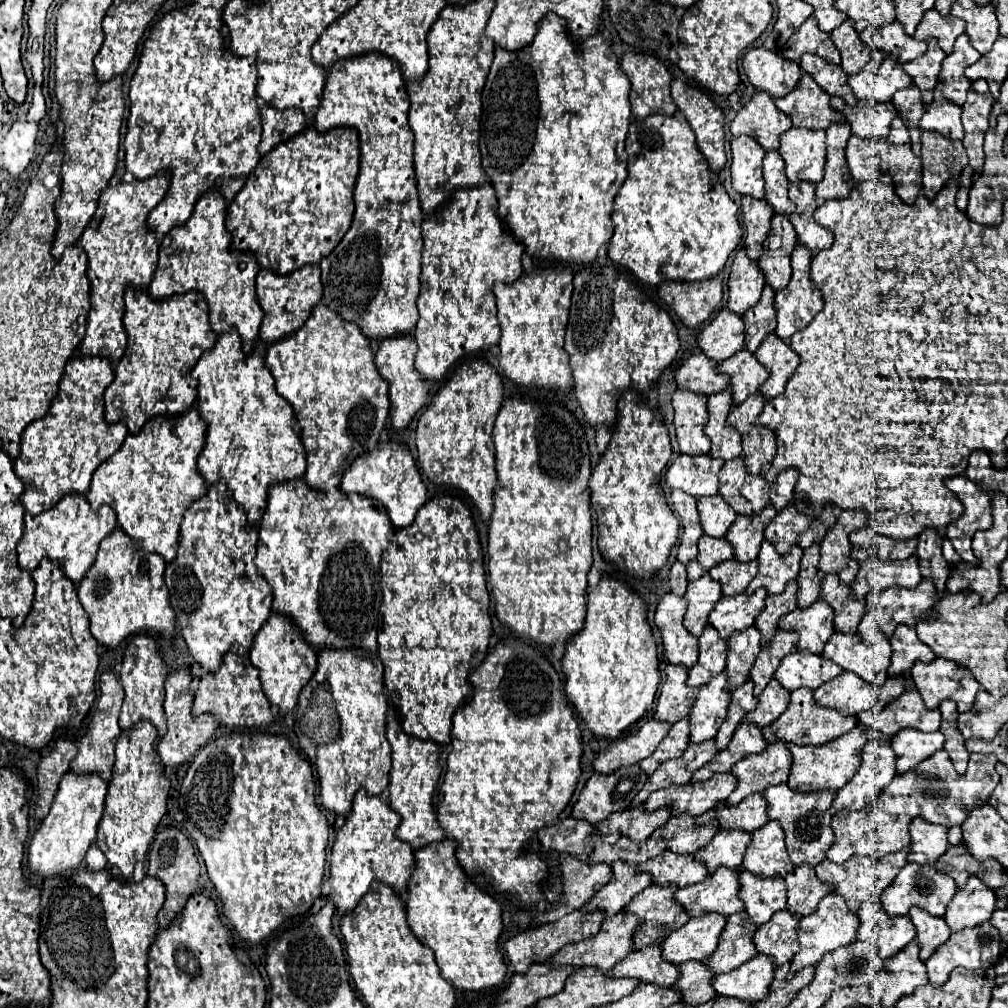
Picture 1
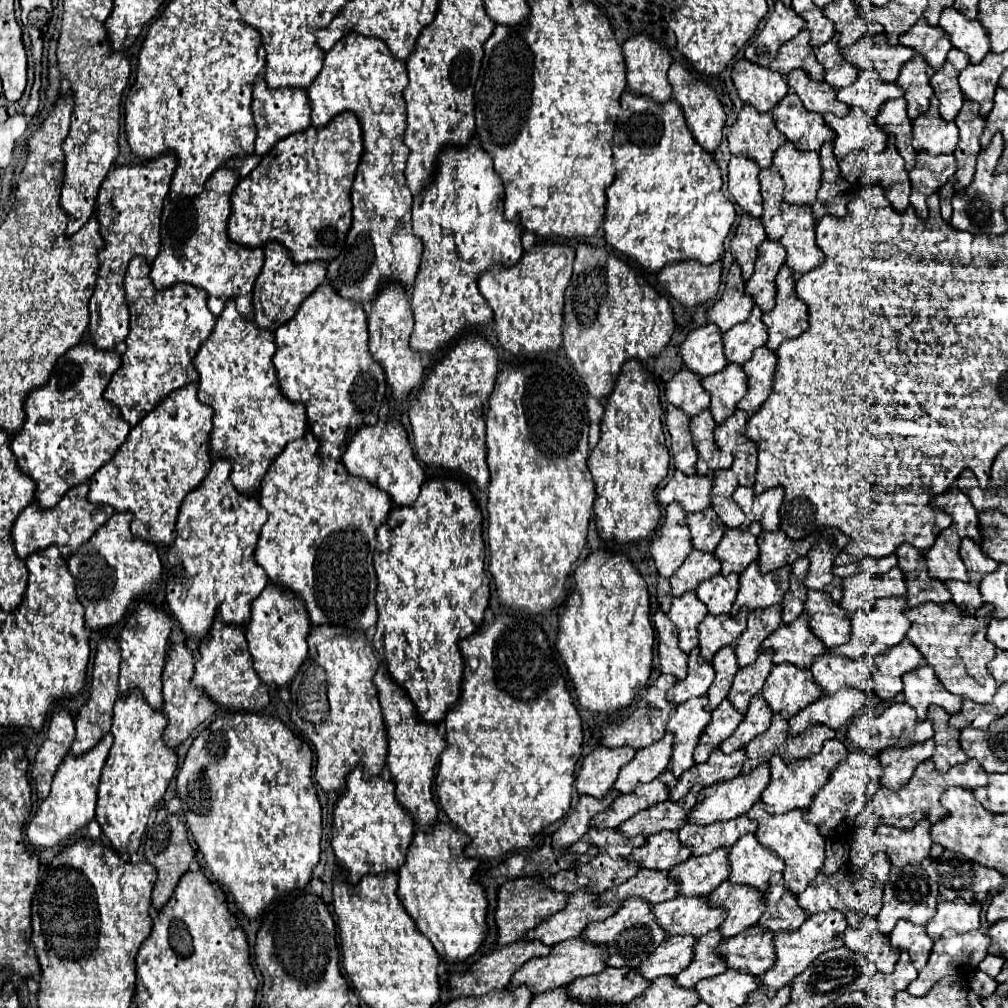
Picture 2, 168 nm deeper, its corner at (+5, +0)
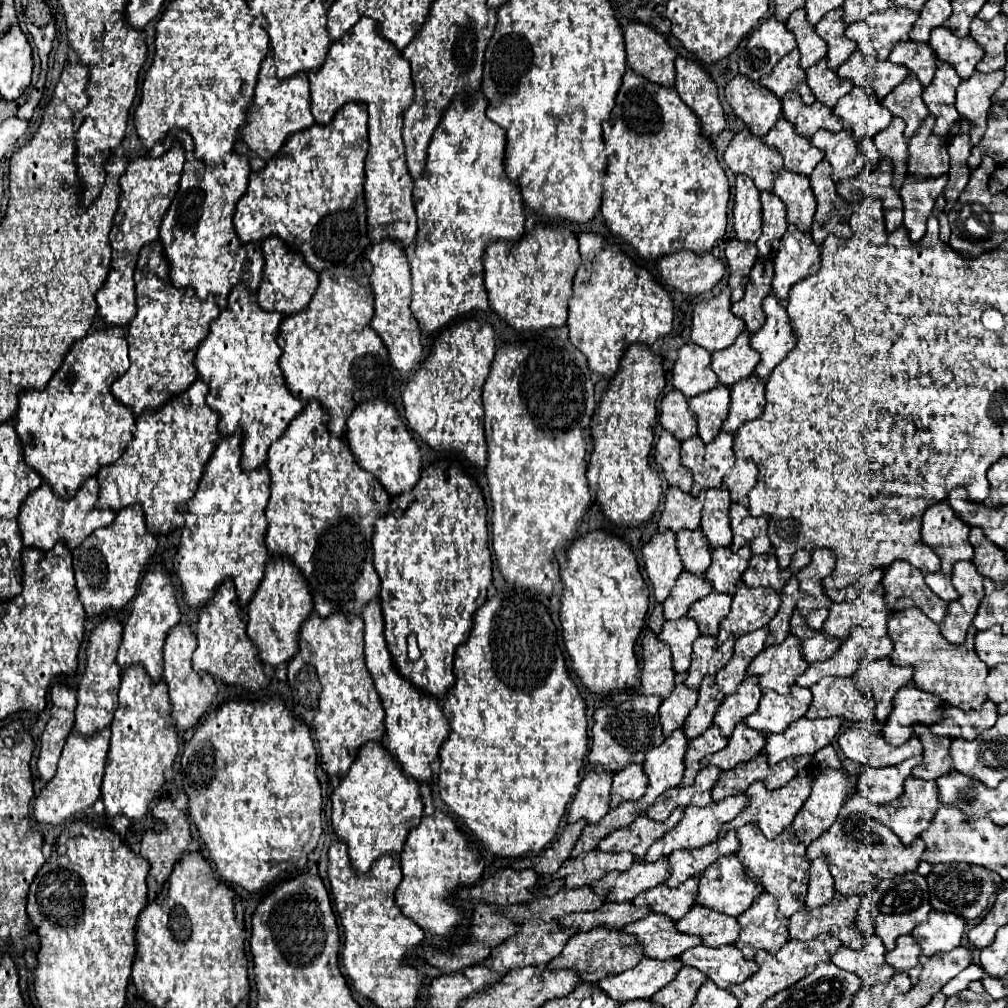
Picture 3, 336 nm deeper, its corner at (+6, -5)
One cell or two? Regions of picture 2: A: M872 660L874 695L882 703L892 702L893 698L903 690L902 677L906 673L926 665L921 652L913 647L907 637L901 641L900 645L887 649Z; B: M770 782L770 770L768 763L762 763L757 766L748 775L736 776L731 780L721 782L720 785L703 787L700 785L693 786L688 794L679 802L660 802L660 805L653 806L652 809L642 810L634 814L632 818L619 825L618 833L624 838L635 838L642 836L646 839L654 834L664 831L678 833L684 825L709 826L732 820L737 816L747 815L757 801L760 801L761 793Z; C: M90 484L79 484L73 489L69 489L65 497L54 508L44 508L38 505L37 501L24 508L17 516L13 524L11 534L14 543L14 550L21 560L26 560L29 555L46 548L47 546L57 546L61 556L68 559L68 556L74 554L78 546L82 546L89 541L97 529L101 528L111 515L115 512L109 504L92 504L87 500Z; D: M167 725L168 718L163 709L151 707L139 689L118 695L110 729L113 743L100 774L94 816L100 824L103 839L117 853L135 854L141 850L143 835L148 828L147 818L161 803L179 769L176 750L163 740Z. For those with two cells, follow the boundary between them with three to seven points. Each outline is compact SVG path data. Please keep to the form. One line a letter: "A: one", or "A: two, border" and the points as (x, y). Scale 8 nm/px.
A: one
B: two, border (703, 787), (696, 794), (695, 805), (685, 815), (686, 824)
C: one
D: one

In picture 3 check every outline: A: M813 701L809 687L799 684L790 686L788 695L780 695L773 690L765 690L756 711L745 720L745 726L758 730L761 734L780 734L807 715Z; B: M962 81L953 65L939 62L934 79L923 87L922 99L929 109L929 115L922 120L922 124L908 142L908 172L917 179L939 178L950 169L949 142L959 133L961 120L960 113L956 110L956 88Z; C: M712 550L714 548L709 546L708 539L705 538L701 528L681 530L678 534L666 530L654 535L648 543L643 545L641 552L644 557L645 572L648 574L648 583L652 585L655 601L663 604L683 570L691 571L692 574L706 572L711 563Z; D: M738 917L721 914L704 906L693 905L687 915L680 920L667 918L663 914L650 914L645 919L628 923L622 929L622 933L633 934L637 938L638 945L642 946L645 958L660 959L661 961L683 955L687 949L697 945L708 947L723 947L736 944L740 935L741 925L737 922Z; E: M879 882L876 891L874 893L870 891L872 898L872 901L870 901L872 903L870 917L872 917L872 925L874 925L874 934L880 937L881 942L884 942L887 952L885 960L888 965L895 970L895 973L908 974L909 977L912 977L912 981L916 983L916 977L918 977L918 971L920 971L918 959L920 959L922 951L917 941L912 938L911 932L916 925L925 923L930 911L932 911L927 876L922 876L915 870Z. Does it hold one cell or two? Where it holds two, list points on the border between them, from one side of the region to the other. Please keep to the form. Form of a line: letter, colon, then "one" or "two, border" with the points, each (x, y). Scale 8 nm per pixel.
A: one
B: two, border (929, 114), (932, 115), (935, 121), (933, 131), (948, 142)
C: two, border (676, 534), (676, 550), (679, 553), (684, 569)
D: two, border (677, 921), (675, 927), (678, 930), (683, 933), (695, 934), (703, 943)
E: two, border (910, 934), (901, 934), (895, 940), (893, 948), (887, 952)

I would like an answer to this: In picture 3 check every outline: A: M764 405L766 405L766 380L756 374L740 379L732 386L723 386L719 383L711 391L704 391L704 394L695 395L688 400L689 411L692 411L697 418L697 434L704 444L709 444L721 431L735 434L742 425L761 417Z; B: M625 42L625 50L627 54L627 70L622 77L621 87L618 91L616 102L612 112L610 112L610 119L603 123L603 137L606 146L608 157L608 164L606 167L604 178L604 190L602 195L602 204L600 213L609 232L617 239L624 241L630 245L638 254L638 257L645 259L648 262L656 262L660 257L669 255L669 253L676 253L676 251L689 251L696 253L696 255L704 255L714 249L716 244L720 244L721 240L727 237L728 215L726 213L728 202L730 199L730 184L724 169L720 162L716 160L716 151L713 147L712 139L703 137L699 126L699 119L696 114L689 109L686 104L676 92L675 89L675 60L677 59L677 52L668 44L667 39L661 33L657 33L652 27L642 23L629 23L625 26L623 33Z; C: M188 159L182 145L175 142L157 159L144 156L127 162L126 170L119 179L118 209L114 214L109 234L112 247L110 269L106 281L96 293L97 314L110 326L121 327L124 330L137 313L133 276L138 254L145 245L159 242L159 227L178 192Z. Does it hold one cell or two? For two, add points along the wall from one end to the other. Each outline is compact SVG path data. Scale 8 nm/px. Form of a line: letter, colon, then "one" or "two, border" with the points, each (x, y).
A: two, border (731, 386), (730, 401), (725, 419), (721, 423), (721, 430)
B: two, border (627, 70), (634, 70), (656, 84), (674, 86)
C: one

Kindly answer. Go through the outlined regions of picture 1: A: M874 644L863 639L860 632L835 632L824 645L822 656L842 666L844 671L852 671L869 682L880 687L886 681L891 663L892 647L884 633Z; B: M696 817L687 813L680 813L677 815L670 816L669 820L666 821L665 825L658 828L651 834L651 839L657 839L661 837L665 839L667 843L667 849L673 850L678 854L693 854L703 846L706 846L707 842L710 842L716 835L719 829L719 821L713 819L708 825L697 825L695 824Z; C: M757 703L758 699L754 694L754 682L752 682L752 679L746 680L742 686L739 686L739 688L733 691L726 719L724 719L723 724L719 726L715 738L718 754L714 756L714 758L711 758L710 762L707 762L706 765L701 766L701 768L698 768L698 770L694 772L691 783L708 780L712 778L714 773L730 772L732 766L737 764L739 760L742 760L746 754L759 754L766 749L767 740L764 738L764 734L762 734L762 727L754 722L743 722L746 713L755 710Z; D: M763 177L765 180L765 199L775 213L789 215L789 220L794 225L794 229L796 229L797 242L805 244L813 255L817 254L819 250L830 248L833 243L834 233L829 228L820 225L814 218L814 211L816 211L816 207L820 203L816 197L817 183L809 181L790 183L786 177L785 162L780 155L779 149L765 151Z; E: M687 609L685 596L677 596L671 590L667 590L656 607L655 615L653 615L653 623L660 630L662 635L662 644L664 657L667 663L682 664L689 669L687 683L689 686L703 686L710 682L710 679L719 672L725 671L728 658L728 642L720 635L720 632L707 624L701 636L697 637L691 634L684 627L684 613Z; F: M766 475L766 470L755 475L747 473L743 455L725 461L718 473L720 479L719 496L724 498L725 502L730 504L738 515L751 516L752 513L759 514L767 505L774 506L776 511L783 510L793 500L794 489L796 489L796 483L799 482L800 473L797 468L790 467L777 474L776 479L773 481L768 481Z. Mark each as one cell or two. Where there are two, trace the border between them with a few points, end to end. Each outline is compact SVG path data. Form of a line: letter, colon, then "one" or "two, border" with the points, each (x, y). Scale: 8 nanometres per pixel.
A: one
B: one
C: two, border (743, 722), (735, 728), (727, 745), (718, 751)
D: two, border (791, 183), (788, 187), (787, 196), (794, 205), (794, 210), (790, 215)
E: two, border (698, 637), (699, 653), (695, 662), (688, 668)
F: two, border (747, 473), (740, 492), (749, 502), (753, 512)

